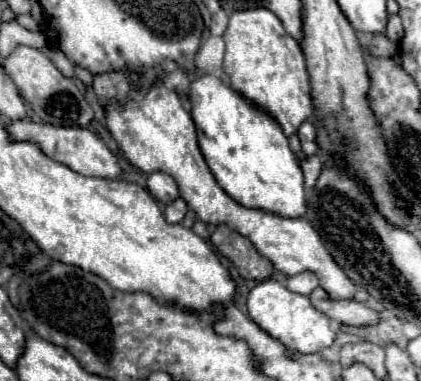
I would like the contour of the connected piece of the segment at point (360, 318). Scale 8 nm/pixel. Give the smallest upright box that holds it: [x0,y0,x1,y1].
[310,289,380,325]

